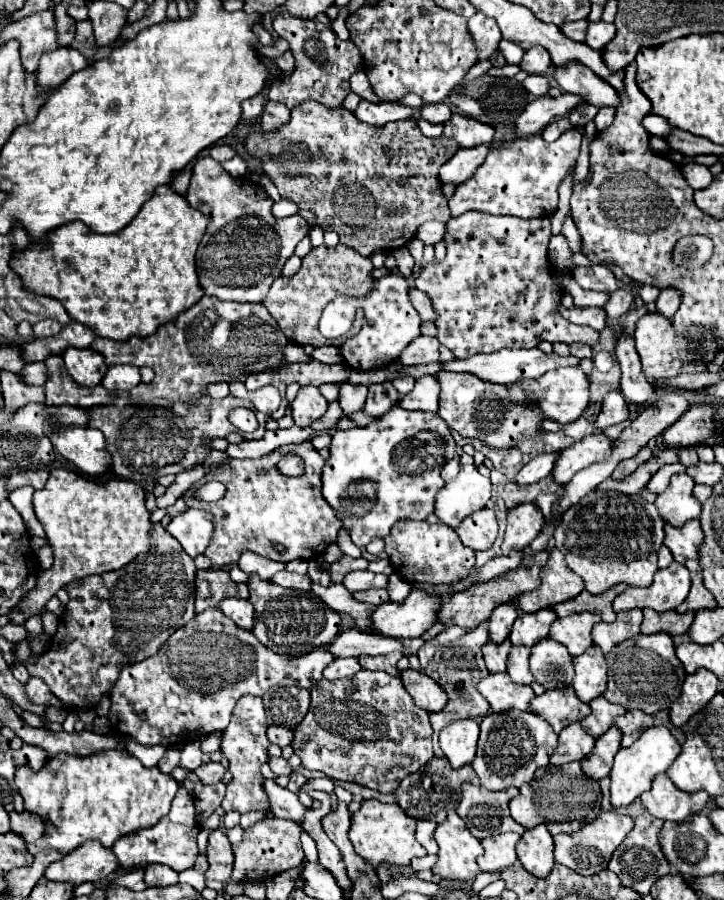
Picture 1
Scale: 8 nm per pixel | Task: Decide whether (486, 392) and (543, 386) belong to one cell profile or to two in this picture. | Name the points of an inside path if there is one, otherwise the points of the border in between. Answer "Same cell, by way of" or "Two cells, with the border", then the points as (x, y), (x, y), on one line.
Two cells, with the border (506, 385), (509, 388), (509, 394), (506, 396), (508, 401), (518, 405), (528, 406), (530, 404), (537, 407), (542, 412), (545, 420)

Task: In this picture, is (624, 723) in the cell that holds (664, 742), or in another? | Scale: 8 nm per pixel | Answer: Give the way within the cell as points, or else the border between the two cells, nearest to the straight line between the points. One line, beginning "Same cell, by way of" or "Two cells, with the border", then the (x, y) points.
Two cells, with the border (621, 748), (631, 747), (640, 738), (641, 732), (651, 726), (667, 727), (681, 744)

